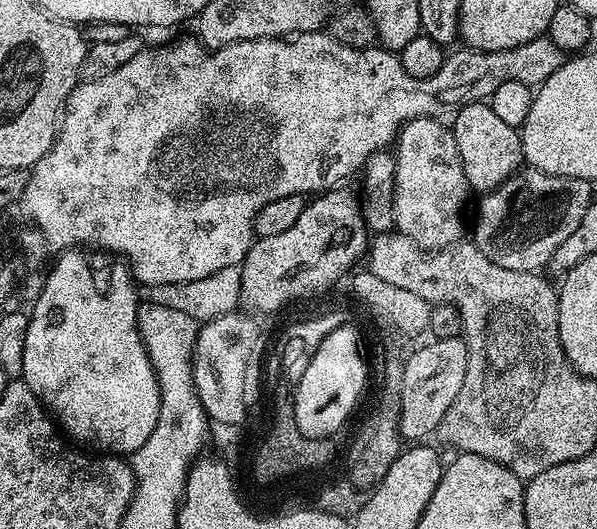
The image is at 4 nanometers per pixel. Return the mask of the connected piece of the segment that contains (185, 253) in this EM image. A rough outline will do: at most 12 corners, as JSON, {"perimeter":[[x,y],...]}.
{"perimeter":[[326,31],[75,85],[17,205],[140,285],[242,265],[409,120],[565,59],[433,78]]}

